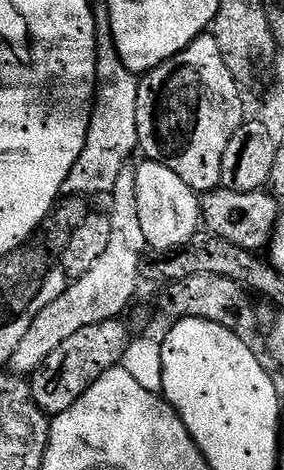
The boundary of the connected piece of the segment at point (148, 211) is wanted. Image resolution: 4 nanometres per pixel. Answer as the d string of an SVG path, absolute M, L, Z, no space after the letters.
M141 161L141 164L135 167L133 180L135 181L135 205L138 209L139 229L143 229L146 244L155 251L176 251L184 248L185 243L191 241L191 237L196 235L202 226L201 201L198 192L192 191L187 181L182 181L176 173L171 173L171 169L148 161Z

